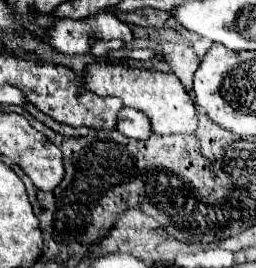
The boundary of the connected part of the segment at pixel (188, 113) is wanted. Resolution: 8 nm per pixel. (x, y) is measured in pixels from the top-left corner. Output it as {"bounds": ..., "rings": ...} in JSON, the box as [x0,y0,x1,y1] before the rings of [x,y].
{"bounds":[81,64,197,134],"rings":[[[93,64],[81,76],[83,84],[99,96],[117,96],[125,106],[143,110],[153,126],[155,134],[195,134],[197,132],[197,110],[191,94],[183,88],[175,74],[149,72],[139,68],[129,68],[123,64]]]}

